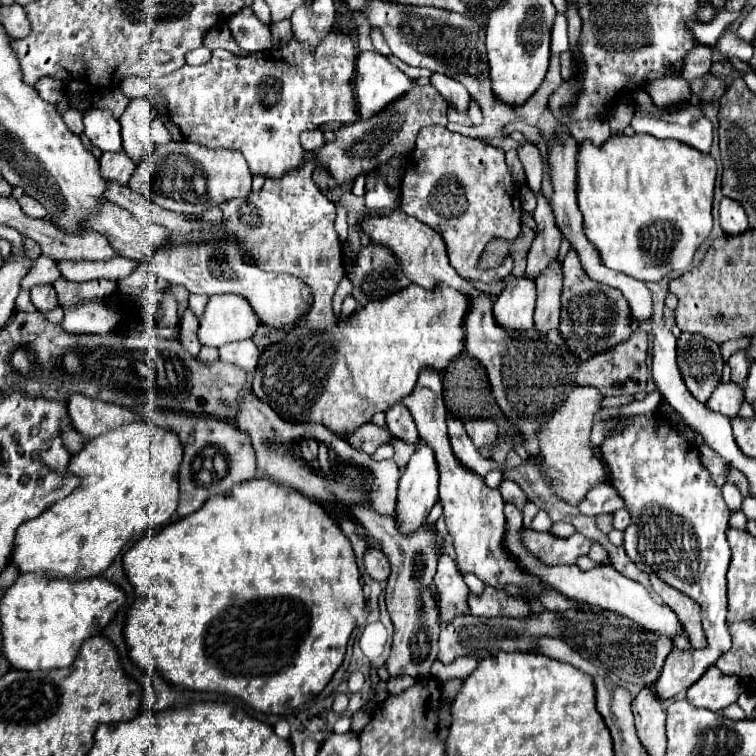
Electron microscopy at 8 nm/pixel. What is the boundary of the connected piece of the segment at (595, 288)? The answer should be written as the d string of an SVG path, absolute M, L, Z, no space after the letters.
M570 249L564 257L564 293L562 293L562 317L560 317L560 331L568 343L568 351L582 361L590 359L596 353L602 353L616 343L630 337L630 307L624 299L624 295L614 289L600 285L598 281L592 281L584 267L580 265L578 253Z

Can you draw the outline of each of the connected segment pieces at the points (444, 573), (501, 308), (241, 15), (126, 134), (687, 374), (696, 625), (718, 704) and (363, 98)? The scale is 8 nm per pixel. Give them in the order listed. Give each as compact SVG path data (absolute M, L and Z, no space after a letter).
M446 553L438 557L438 571L434 576L434 584L438 587L438 609L440 619L444 623L450 623L450 619L456 619L456 615L470 615L470 589L458 573L454 559Z
M508 275L502 279L504 287L494 301L494 317L506 329L530 329L534 325L536 281L522 275Z
M242 9L238 13L234 13L228 19L228 27L236 39L236 43L254 53L254 51L266 51L272 47L272 31L270 31L270 23L260 21L252 9Z
M130 99L124 115L120 117L120 125L122 125L122 145L124 149L130 151L130 157L136 163L142 163L144 157L150 155L150 151L154 149L154 145L143 145L140 141L141 135L149 134L150 124L157 116L152 107L152 103L148 99Z
M682 333L678 337L678 367L690 393L700 403L706 403L720 385L724 369L720 345L700 335Z
M650 575L650 583L652 583L652 589L662 597L664 605L668 605L678 615L680 623L686 629L690 643L696 649L706 647L706 637L704 637L704 631L702 631L702 623L700 623L698 603L694 603L694 599L690 599L688 595L674 591L674 587L670 587L668 583L662 583L662 579L658 579L656 575Z
M710 667L694 685L688 687L686 699L694 707L704 707L714 713L736 703L744 691L742 681L736 675L724 675L718 667Z
M362 51L356 59L356 101L360 119L370 119L396 97L410 91L412 79L406 77L378 51Z

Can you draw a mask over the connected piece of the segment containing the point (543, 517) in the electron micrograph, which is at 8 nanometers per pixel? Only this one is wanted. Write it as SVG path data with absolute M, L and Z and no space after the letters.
M538 511L538 515L532 521L532 529L536 529L536 531L550 531L550 527L552 527L550 515L546 511Z

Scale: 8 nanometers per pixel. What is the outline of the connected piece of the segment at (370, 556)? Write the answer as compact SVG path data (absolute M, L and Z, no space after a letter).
M380 549L366 551L366 555L364 555L364 567L366 567L366 573L374 581L378 581L378 583L386 583L388 581L390 565L388 565L388 559L384 557L384 553Z

